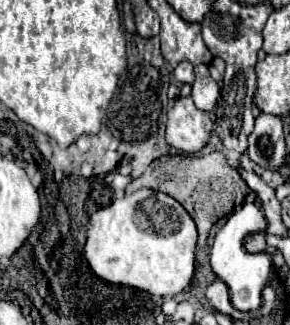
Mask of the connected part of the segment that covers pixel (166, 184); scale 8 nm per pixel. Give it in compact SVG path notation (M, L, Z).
M212 151L210 155L204 155L204 157L190 157L190 155L160 157L160 159L152 161L150 167L126 187L126 193L130 195L142 187L168 193L174 199L178 195L186 195L186 199L182 199L178 203L190 213L190 217L198 225L198 249L202 249L206 245L210 227L219 219L228 217L234 210L239 209L250 193L250 187L242 179L240 171L236 167L230 167L230 163L222 151Z

